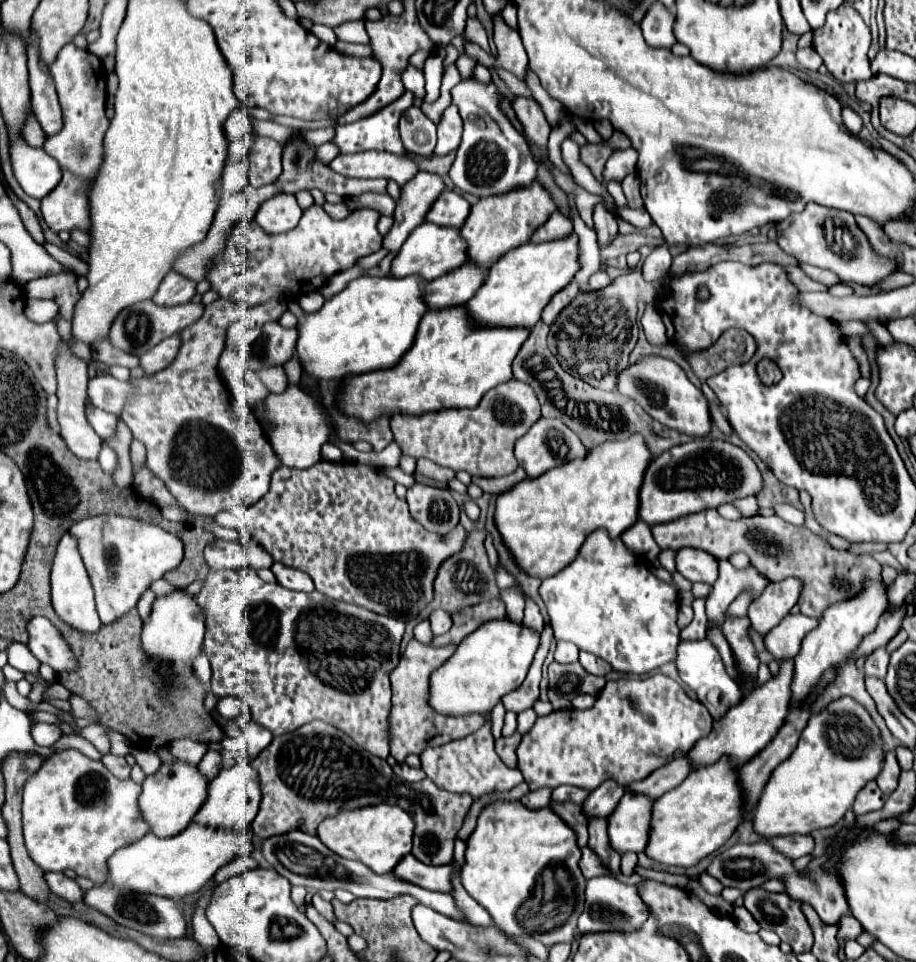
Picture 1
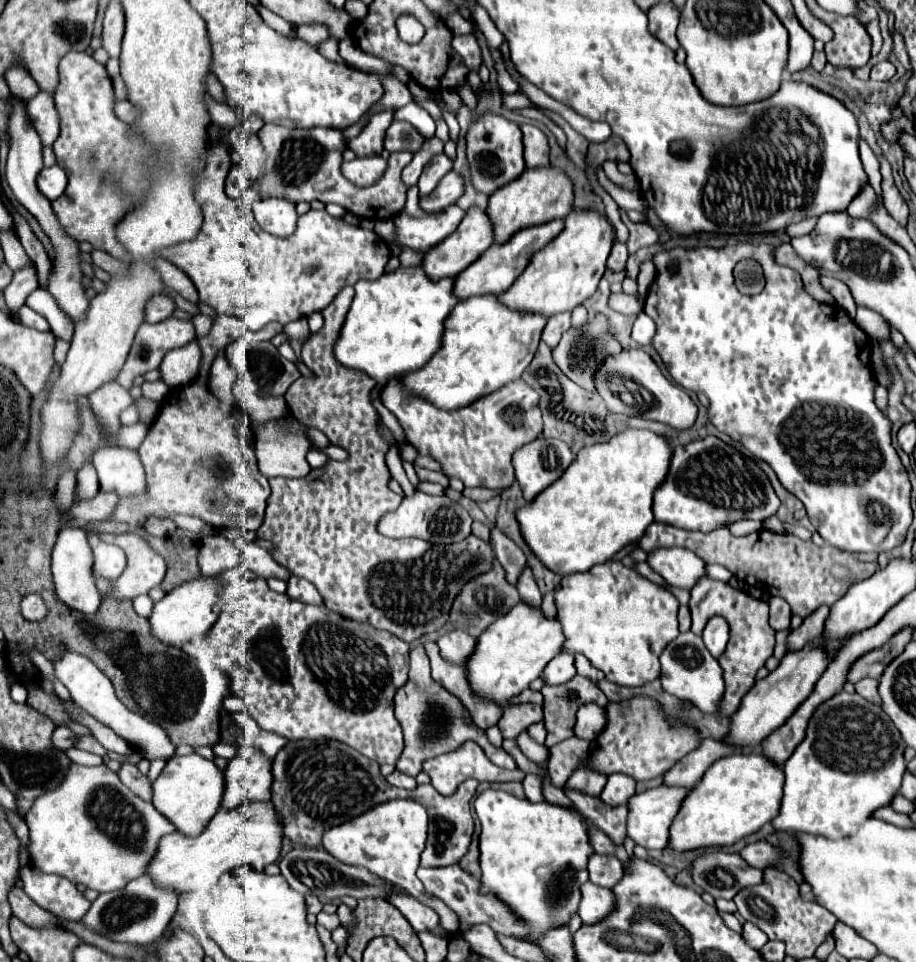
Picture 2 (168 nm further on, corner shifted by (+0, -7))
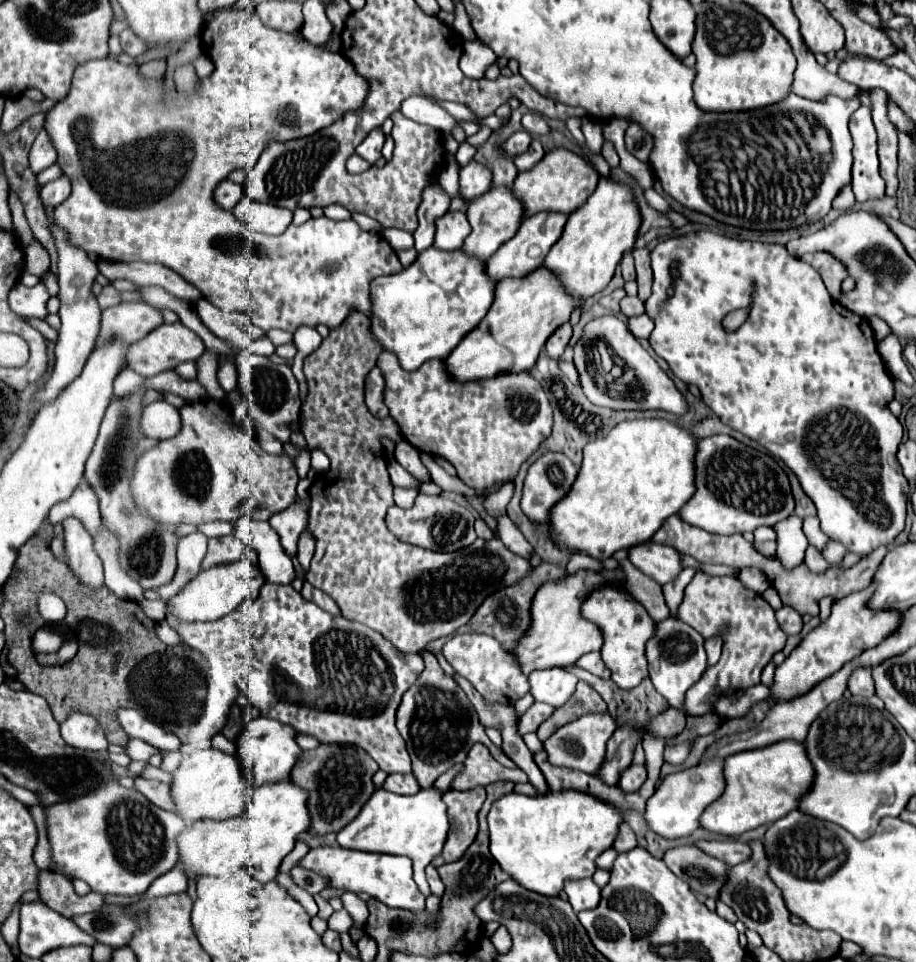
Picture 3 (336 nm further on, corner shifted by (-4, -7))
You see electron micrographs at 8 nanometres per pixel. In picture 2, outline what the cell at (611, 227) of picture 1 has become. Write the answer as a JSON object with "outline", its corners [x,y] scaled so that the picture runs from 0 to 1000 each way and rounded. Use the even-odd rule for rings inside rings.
{"outline":[[[671,249],[669,258],[667,258],[667,264],[665,264],[665,268],[663,268],[663,279],[665,279],[665,281],[671,281],[671,283],[678,283],[678,281],[682,281],[684,268],[687,268],[684,256]]]}

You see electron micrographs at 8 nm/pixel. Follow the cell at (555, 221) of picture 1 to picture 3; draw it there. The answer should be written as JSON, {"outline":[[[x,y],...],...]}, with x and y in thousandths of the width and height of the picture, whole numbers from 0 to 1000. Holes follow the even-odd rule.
{"outline":[[[588,220],[584,225],[578,225],[569,231],[564,243],[553,249],[532,272],[529,272],[529,283],[536,291],[549,291],[549,289],[571,289],[573,285],[586,281],[593,274],[593,268],[597,266],[599,258],[610,249],[615,235],[619,231],[617,222],[606,222],[606,220]]]}

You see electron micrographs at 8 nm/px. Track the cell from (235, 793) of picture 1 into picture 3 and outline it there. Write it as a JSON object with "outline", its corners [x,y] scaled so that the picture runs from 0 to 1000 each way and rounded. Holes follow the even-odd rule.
{"outline":[[[278,746],[267,755],[263,767],[259,769],[259,787],[263,788],[265,800],[270,800],[270,809],[276,813],[276,819],[287,817],[287,813],[305,813],[316,807],[318,796],[324,792],[329,778],[322,771],[322,759],[318,755],[305,753],[296,746]]]}

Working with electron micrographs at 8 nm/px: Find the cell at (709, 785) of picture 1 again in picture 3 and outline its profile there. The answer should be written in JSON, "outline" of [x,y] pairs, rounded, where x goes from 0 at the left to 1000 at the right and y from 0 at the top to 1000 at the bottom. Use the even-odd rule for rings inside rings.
{"outline":[[[848,771],[829,780],[807,782],[791,790],[789,809],[791,825],[785,827],[763,850],[763,859],[791,869],[809,869],[811,865],[848,854],[870,840],[872,827],[885,817],[890,802],[881,788],[879,775],[872,771]]]}

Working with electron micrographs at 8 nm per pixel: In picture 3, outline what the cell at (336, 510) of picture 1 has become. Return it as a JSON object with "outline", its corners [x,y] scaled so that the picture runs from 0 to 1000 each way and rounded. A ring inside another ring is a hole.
{"outline":[[[383,322],[374,337],[368,343],[361,343],[350,360],[331,376],[335,412],[329,422],[329,449],[337,466],[353,466],[361,478],[361,486],[353,493],[346,493],[337,507],[337,543],[333,553],[342,555],[344,559],[344,576],[340,580],[340,590],[333,597],[333,603],[359,617],[372,632],[374,642],[394,647],[416,657],[438,678],[460,678],[468,667],[481,661],[492,661],[499,657],[499,653],[510,649],[529,620],[564,605],[580,593],[580,586],[553,572],[543,559],[521,559],[514,568],[501,574],[475,574],[438,563],[422,551],[420,534],[422,528],[431,522],[416,451],[438,453],[438,449],[429,435],[409,435],[396,416],[398,393],[412,378],[414,368],[416,362],[403,347],[403,331],[398,326],[392,326],[392,322]]]}

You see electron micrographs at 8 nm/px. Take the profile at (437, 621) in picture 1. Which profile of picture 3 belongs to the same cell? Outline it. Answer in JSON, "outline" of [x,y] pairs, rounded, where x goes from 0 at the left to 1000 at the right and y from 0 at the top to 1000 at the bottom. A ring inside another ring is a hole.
{"outline":[[[519,657],[516,659],[497,659],[484,672],[484,682],[501,703],[510,705],[527,721],[527,726],[536,730],[543,728],[543,730],[560,732],[564,726],[569,726],[578,717],[578,707],[567,696],[560,680],[549,676],[547,669],[532,659],[519,659]]]}

